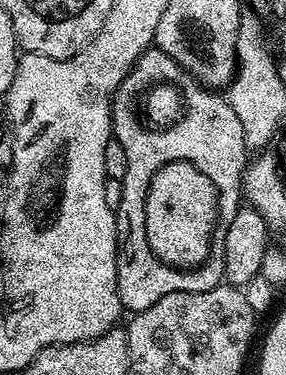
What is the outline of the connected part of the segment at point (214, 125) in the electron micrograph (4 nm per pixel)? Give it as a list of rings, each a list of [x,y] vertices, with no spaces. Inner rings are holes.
[[[153,46],[144,50],[139,60],[136,61],[135,68],[120,83],[116,95],[112,97],[112,134],[126,150],[126,174],[122,181],[122,202],[114,210],[116,214],[116,277],[118,278],[121,309],[128,311],[129,308],[129,313],[132,314],[154,306],[154,302],[158,302],[158,298],[166,298],[166,294],[201,292],[220,285],[224,280],[224,239],[226,238],[226,230],[230,226],[230,218],[234,218],[236,209],[241,207],[242,204],[242,181],[246,167],[246,156],[244,160],[246,147],[244,145],[242,123],[238,120],[238,115],[234,114],[234,110],[231,109],[223,95],[192,82],[189,83],[188,96],[186,92],[186,103],[183,105],[180,117],[175,123],[168,127],[153,127],[142,122],[141,117],[138,115],[138,105],[149,89],[155,87],[156,84],[163,83],[180,86],[183,80],[186,80],[185,73],[177,68],[175,62],[161,48]],[[190,160],[194,160],[208,176],[212,176],[218,182],[220,190],[222,190],[222,226],[218,228],[218,234],[216,234],[212,260],[202,270],[198,270],[194,274],[178,274],[178,272],[172,272],[172,270],[160,266],[152,258],[148,248],[146,248],[144,226],[142,226],[142,220],[144,220],[144,216],[142,216],[142,200],[144,200],[146,182],[148,182],[150,174],[156,168],[164,170],[164,168],[174,166],[178,162],[186,162],[188,164]]]

